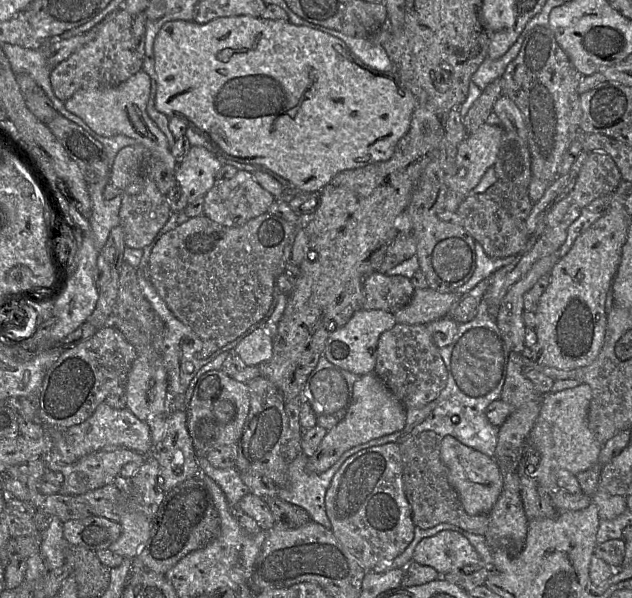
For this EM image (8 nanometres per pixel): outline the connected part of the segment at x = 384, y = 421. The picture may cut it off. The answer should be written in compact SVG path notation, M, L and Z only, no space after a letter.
M368 373L354 384L345 417L331 428L316 452L308 459L306 469L320 474L329 469L350 448L398 431L406 424L406 409L374 373Z

